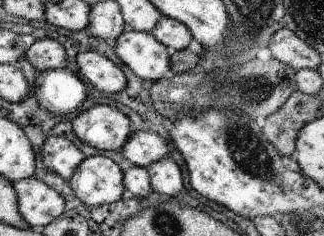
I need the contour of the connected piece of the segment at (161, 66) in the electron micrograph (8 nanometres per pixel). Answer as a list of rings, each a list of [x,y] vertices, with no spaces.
[[[127,28],[113,46],[125,64],[143,80],[157,82],[172,75],[172,50],[149,32]]]

